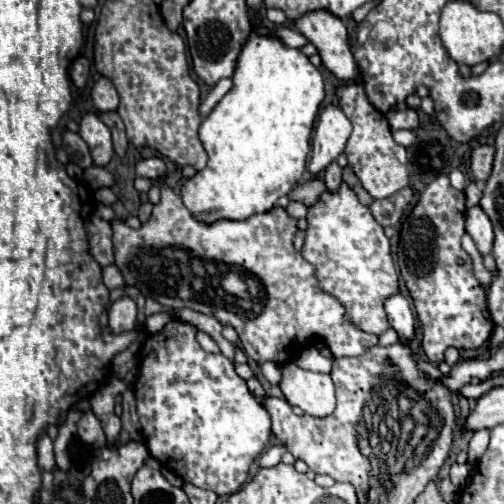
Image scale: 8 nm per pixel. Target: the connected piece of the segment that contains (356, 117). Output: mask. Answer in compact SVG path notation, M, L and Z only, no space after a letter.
M342 85L336 87L336 97L338 97L338 107L344 111L344 115L352 123L352 135L346 143L346 157L348 165L354 169L356 177L360 179L362 187L374 197L374 199L384 199L390 197L392 193L400 191L402 187L408 187L408 157L406 157L406 147L398 145L392 139L388 119L372 107L368 101L364 87L362 85Z

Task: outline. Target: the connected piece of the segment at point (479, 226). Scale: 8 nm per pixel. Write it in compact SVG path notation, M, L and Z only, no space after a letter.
M478 205L466 211L466 233L474 239L478 251L482 255L488 255L492 251L492 243L494 243L492 221Z

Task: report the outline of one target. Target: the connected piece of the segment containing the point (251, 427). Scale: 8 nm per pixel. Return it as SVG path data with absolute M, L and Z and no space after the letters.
M172 319L164 331L148 335L142 345L140 375L134 385L142 441L150 455L176 477L224 497L246 483L254 459L270 445L270 415L256 403L246 381L234 371L234 363L222 353L206 353L194 335L196 329L192 325Z

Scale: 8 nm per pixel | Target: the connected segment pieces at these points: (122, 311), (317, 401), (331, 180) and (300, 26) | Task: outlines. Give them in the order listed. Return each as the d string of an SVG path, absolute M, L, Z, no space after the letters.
M122 297L116 303L112 303L108 323L112 333L132 331L136 323L136 303L130 297Z
M290 363L284 369L280 389L290 405L300 407L306 415L324 417L334 411L334 383L330 375L304 371Z
M332 163L326 171L324 171L324 183L328 187L328 191L338 191L340 183L342 183L342 169L338 167L338 163Z
M320 9L304 13L302 17L294 19L294 25L318 49L322 63L338 79L360 83L360 73L348 45L346 25L340 17Z

